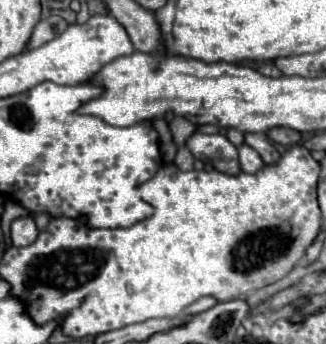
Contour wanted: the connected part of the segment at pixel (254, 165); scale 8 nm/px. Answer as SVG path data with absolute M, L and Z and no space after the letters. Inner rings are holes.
M243 144L239 148L239 164L241 164L241 170L247 172L247 174L259 172L265 166L263 160L261 160L261 156L253 148L249 148L247 144Z

